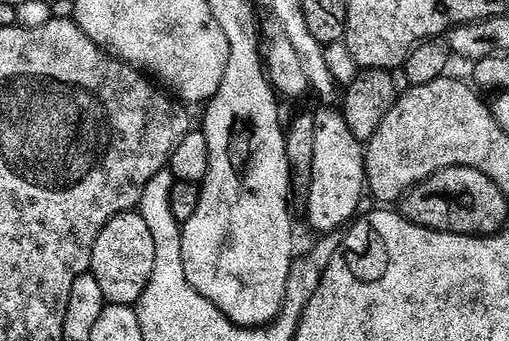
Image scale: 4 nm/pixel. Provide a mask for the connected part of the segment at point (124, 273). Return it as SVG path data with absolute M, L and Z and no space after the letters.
M138 213L119 215L108 222L106 229L102 229L102 233L94 245L92 270L90 274L98 281L104 298L109 304L118 307L132 307L133 305L139 304L142 293L146 289L146 285L154 273L155 260L154 237L150 237L150 229L142 216Z

